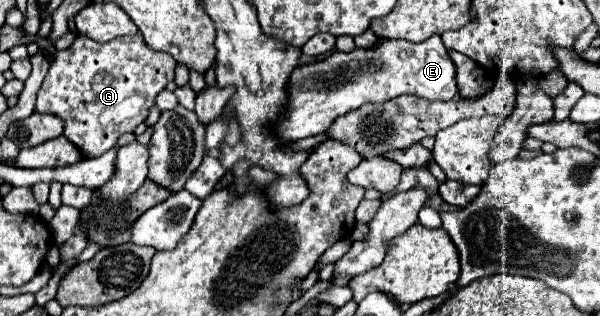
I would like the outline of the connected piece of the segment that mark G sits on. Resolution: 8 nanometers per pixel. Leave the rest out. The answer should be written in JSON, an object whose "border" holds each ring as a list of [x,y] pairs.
{"border":[[[141,34],[115,38],[105,44],[79,36],[69,50],[55,52],[51,56],[51,64],[53,66],[49,68],[47,78],[43,80],[41,90],[37,94],[35,112],[41,114],[47,112],[63,118],[65,122],[63,136],[67,136],[87,158],[101,156],[103,152],[107,152],[117,144],[121,134],[133,132],[141,122],[145,122],[149,108],[155,104],[155,96],[167,86],[169,80],[175,78],[175,66],[177,66],[171,54],[155,52],[153,48],[147,48]]]}

